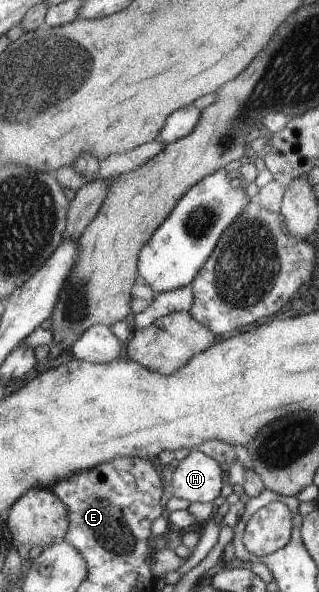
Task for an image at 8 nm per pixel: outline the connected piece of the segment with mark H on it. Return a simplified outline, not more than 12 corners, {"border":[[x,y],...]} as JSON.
{"border":[[190,450],[166,495],[194,502],[219,496],[225,468]]}

